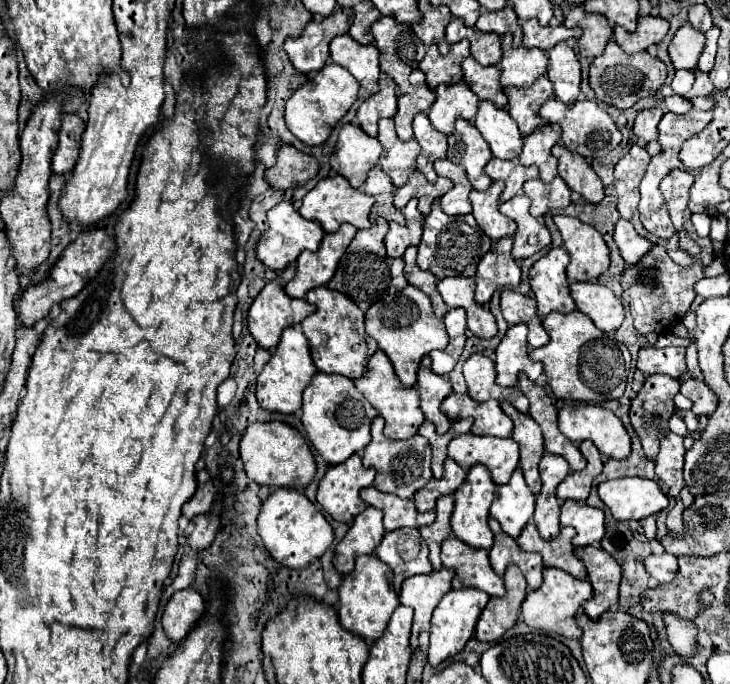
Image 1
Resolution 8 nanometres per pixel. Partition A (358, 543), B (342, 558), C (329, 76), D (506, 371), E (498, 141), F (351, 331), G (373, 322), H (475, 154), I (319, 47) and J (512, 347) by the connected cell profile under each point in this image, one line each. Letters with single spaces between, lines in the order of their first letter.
A B
C
D J
E
F
G
H
I

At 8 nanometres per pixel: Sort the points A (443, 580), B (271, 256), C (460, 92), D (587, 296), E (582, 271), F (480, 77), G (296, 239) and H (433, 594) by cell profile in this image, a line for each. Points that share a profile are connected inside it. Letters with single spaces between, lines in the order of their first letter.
A H
B G
C
D
E
F

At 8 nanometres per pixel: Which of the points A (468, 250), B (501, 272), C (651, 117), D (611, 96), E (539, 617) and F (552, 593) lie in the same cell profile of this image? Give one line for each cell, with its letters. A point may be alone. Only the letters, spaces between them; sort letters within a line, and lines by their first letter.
A
B
C
D
E F

